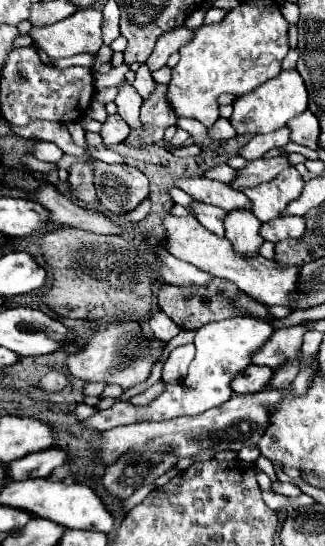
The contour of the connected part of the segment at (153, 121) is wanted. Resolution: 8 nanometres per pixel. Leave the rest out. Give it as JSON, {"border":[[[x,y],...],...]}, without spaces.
{"border":[[[155,85],[153,93],[143,101],[141,107],[143,115],[143,131],[131,131],[127,137],[127,145],[139,147],[139,145],[151,145],[163,139],[163,133],[167,127],[177,123],[177,113],[167,103],[167,85]]]}

